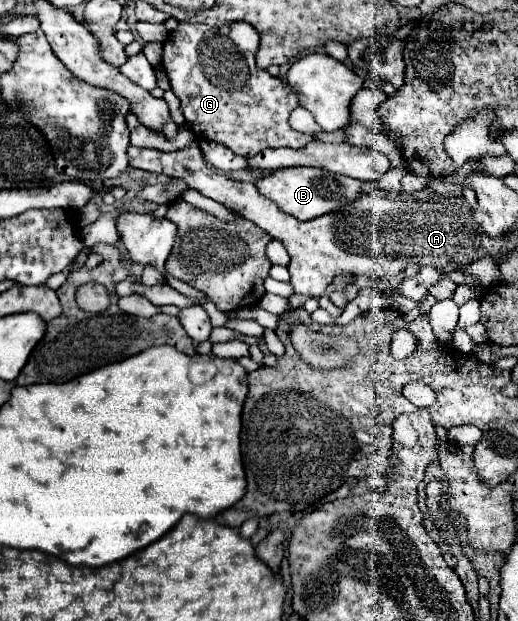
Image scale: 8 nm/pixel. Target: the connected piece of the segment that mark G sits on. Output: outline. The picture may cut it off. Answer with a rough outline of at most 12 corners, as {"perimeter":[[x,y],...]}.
{"perimeter":[[179,22],[163,68],[199,138],[301,148],[247,22]]}

